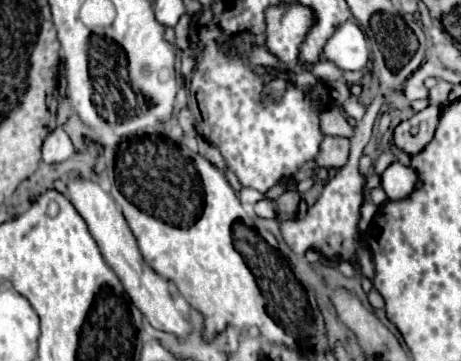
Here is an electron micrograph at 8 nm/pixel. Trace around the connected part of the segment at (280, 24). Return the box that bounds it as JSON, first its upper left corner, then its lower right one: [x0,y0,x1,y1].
[266,6,314,64]

